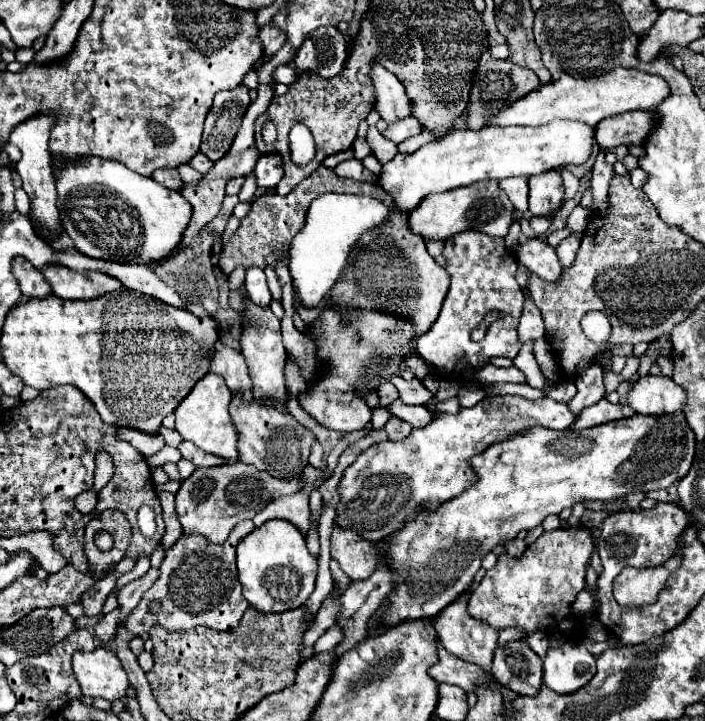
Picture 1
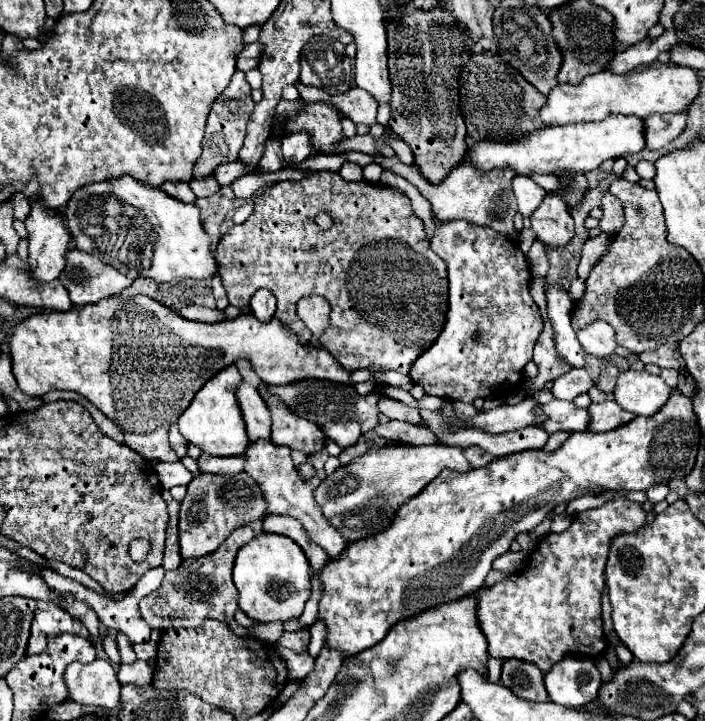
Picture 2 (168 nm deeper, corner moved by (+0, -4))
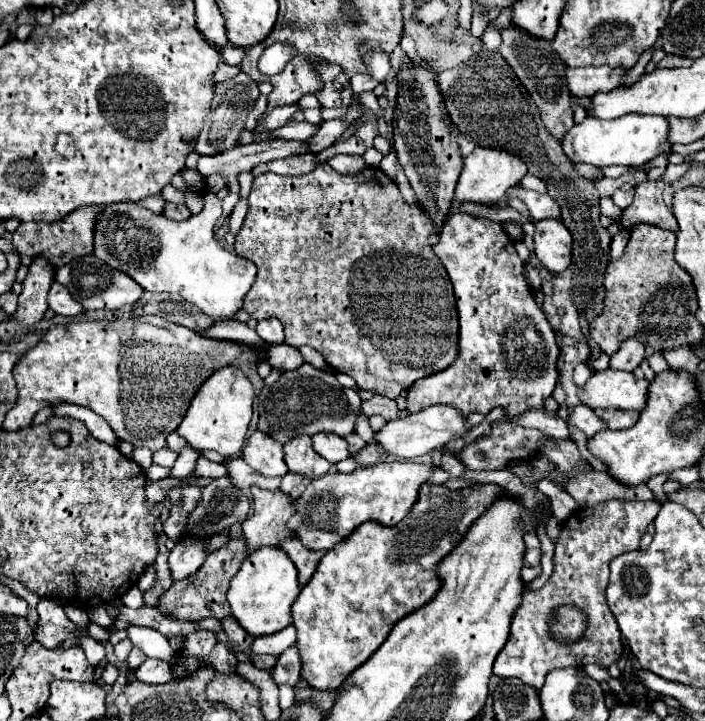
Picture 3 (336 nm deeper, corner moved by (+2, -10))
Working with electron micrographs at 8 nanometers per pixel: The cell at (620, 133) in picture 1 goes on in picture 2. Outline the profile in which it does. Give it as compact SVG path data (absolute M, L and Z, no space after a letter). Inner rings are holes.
M655 114L645 120L645 140L649 150L659 150L675 140L687 124L687 114Z

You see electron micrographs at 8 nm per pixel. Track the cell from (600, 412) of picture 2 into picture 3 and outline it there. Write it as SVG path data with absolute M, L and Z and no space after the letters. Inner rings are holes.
M597 408L595 416L601 418L609 430L627 430L639 418L639 414L633 414L631 410L605 410L605 408Z

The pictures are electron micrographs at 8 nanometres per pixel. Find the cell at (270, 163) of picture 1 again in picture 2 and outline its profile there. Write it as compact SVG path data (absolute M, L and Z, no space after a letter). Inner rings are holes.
M297 132L283 138L283 156L287 162L303 162L311 156L311 136Z

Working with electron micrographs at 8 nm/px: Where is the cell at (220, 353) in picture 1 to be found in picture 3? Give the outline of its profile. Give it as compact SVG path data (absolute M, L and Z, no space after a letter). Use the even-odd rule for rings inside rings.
M255 430L247 438L247 444L243 448L243 460L253 470L257 470L259 474L263 474L267 478L285 476L287 474L287 466L283 462L281 446L283 444L273 440L269 434L263 434L261 430Z

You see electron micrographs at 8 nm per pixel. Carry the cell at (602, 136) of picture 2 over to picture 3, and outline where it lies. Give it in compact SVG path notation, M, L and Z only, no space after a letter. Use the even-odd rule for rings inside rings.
M627 114L615 120L599 120L599 118L585 118L581 124L575 124L563 138L563 152L573 164L591 164L597 168L603 166L641 166L649 162L651 158L669 152L671 146L665 142L667 138L667 120L661 116L637 116L637 114Z

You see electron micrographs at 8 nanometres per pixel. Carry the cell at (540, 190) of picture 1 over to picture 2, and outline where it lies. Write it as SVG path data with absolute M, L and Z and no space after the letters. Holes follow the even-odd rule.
M555 194L545 196L541 206L531 214L531 224L537 240L543 242L547 248L563 250L575 236L573 218L565 202Z

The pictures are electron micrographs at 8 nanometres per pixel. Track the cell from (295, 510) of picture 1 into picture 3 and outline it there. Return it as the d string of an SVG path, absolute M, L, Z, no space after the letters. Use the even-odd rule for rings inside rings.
M297 536L285 538L279 546L289 554L293 564L297 566L297 570L299 570L299 584L301 586L305 586L309 582L309 578L313 576L313 570L317 570L319 560L327 552L327 550L309 550Z

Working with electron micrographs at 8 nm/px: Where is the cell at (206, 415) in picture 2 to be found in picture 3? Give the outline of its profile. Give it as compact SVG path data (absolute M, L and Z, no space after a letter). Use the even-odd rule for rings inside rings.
M227 366L213 372L211 378L195 394L183 422L177 428L177 434L185 438L197 452L215 450L223 458L231 458L245 444L251 414L253 414L253 386L237 366Z

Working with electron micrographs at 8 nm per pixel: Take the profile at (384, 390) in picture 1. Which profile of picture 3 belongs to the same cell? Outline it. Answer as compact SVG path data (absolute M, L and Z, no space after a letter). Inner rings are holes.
M303 364L297 370L283 372L279 380L265 386L259 394L259 424L257 428L271 434L277 442L285 444L289 438L301 434L317 434L321 430L349 436L355 432L355 420L361 414L361 398L353 388L345 388L329 372L321 372L311 364Z

